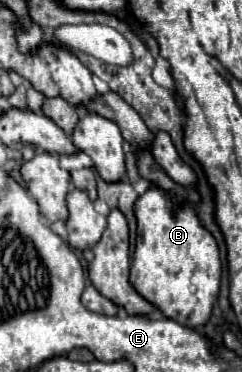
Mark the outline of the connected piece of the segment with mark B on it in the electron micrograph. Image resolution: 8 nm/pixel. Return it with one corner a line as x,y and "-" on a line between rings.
149,188
139,196
137,244
131,262
131,286
151,302
165,318
171,318
187,328
201,328
213,312
219,294
221,260
215,238
199,224
191,206
177,212
167,192

